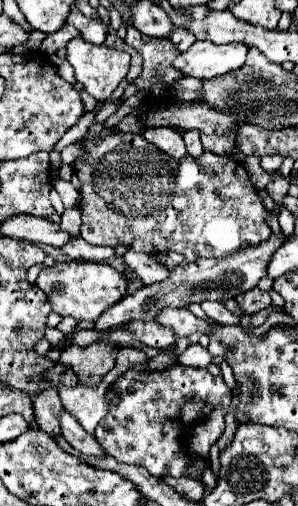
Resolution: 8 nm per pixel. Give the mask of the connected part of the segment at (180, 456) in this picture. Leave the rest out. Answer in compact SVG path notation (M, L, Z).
M174 364L164 372L136 372L128 370L116 380L120 394L118 406L100 420L94 436L104 444L106 454L118 462L136 464L146 468L152 476L182 476L190 468L190 476L200 478L204 460L192 462L188 452L182 448L182 436L194 422L202 422L210 416L216 404L224 410L230 404L232 390L222 378L212 376L206 368L188 368Z

